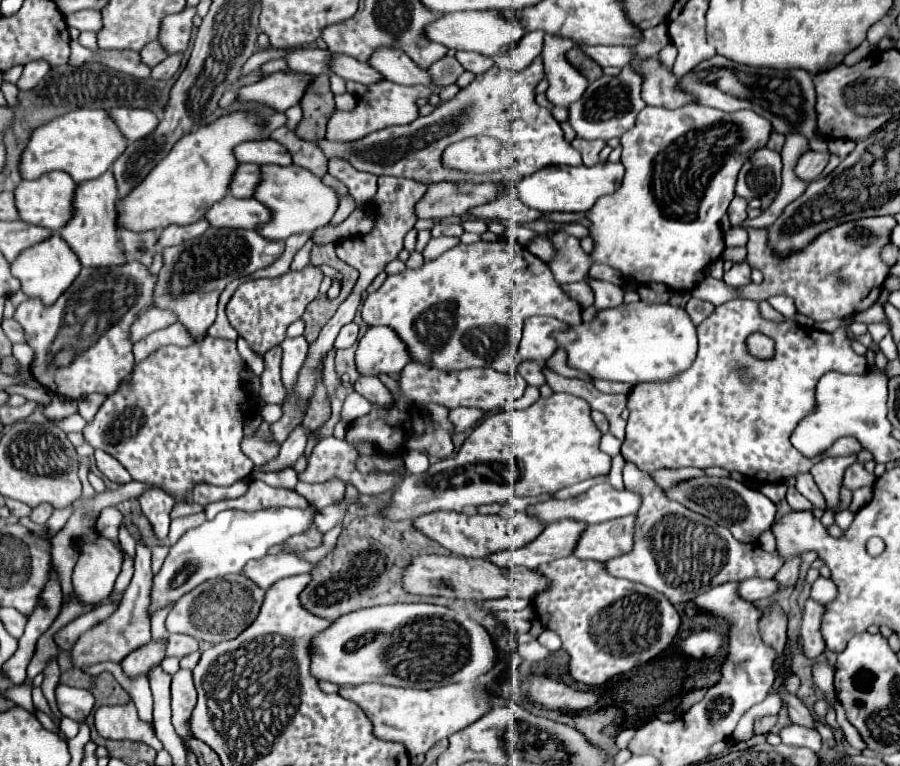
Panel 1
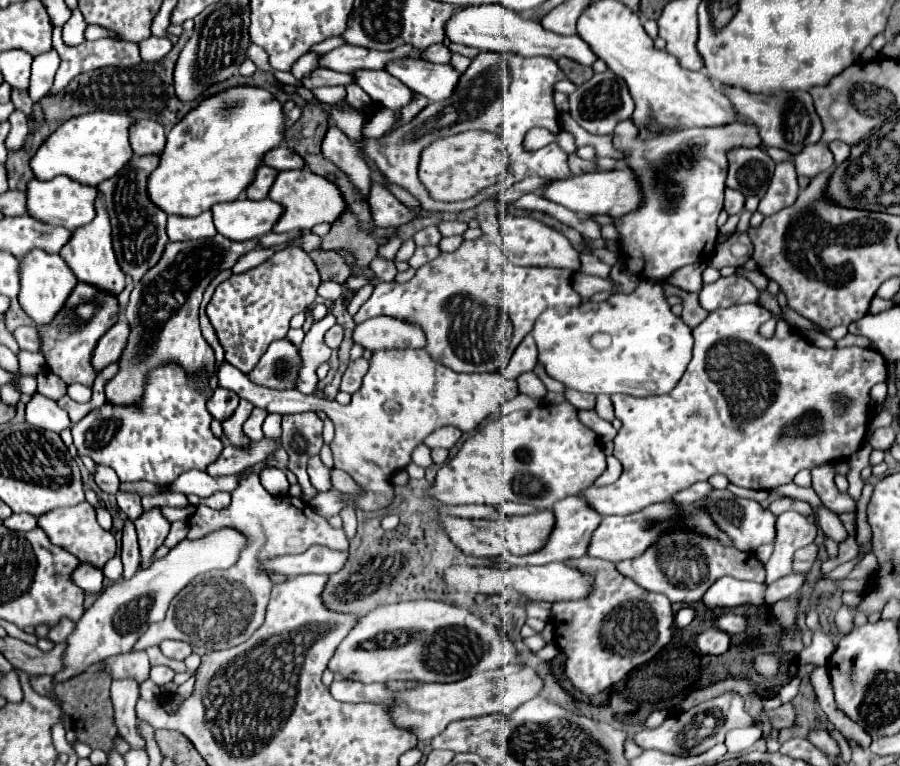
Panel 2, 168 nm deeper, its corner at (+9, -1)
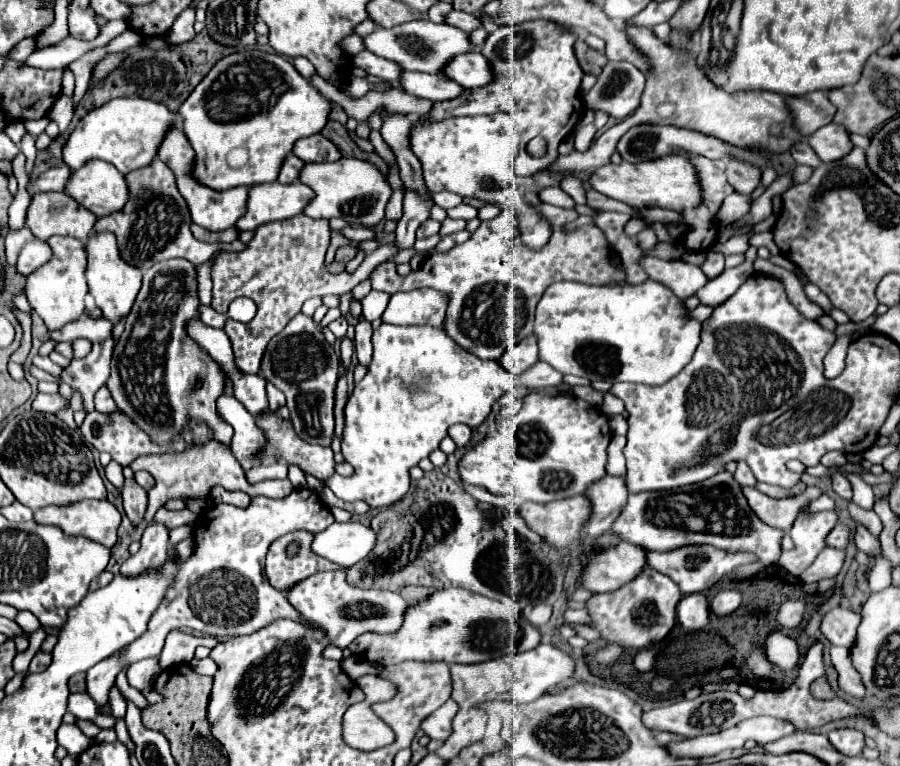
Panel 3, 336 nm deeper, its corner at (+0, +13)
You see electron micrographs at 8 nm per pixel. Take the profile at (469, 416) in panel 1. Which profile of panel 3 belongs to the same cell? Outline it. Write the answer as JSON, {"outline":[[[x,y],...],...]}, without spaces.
{"outline":[[[455,424],[455,426],[449,428],[449,436],[455,440],[455,444],[457,444],[459,448],[463,448],[463,446],[467,446],[467,442],[471,440],[471,428],[465,426],[465,424]]]}

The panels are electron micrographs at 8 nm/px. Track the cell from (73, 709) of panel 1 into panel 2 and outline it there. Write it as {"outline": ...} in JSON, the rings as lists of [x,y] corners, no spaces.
{"outline":[[[40,676],[40,678],[30,678],[30,686],[38,692],[38,694],[46,694],[52,696],[52,678],[48,676]]]}

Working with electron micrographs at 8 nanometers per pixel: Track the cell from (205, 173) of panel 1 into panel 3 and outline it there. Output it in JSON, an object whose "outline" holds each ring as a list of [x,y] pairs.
{"outline":[[[259,48],[239,50],[219,60],[179,108],[183,132],[195,150],[191,176],[213,190],[273,182],[281,160],[291,152],[295,140],[317,134],[325,126],[329,110],[329,100],[319,96],[319,92],[283,56],[267,54]]]}

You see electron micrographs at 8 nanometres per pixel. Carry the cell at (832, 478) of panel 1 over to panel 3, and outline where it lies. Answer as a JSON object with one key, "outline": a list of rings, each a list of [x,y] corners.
{"outline":[[[835,474],[833,476],[833,490],[843,498],[843,500],[851,500],[851,484],[849,484],[849,480],[845,478],[845,476],[841,476],[841,474]]]}

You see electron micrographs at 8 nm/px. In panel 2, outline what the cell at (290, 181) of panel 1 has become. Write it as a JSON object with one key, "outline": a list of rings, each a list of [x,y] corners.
{"outline":[[[288,170],[280,172],[272,190],[270,198],[280,202],[286,212],[274,226],[274,232],[294,232],[294,230],[312,230],[316,224],[328,222],[334,224],[346,210],[346,200],[340,188],[324,176],[316,176],[310,170]]]}

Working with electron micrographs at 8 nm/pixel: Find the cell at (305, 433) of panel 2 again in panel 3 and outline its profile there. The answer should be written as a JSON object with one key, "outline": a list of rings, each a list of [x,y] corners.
{"outline":[[[297,314],[277,336],[273,336],[261,360],[261,374],[287,396],[295,434],[309,444],[329,446],[335,426],[333,390],[339,376],[339,358],[309,316]]]}

